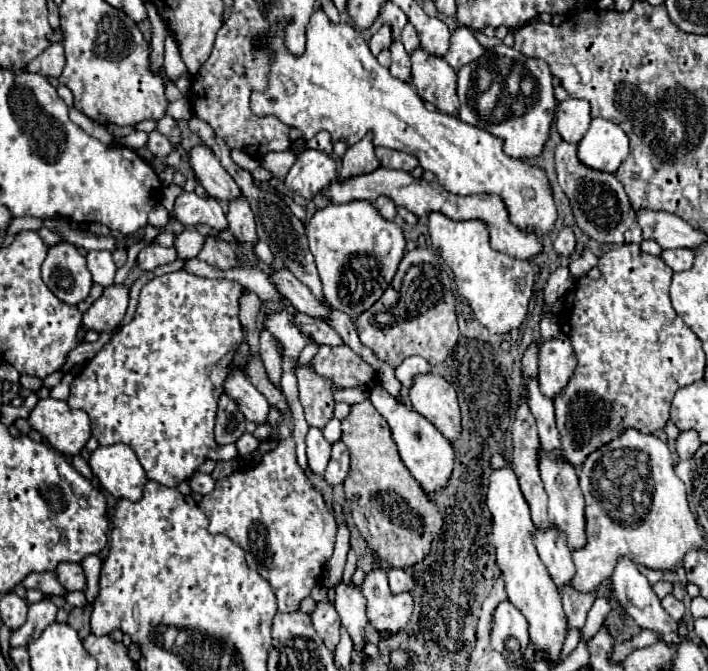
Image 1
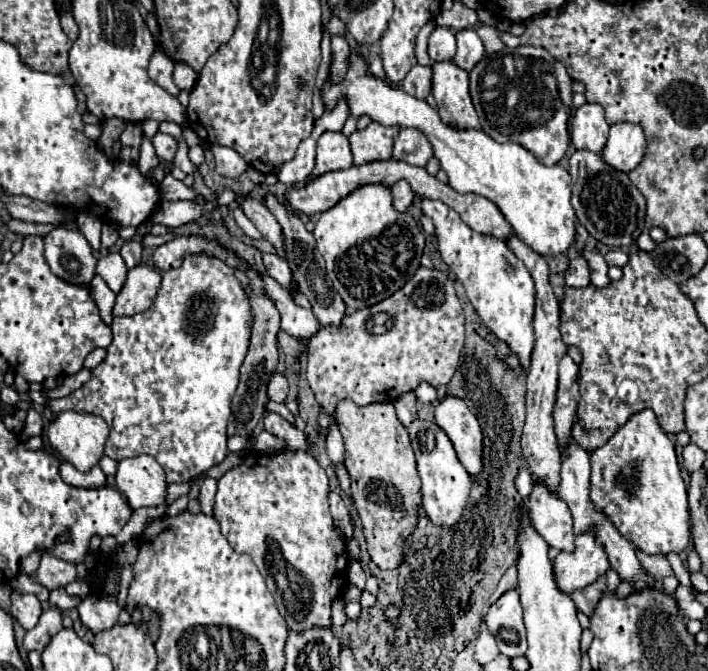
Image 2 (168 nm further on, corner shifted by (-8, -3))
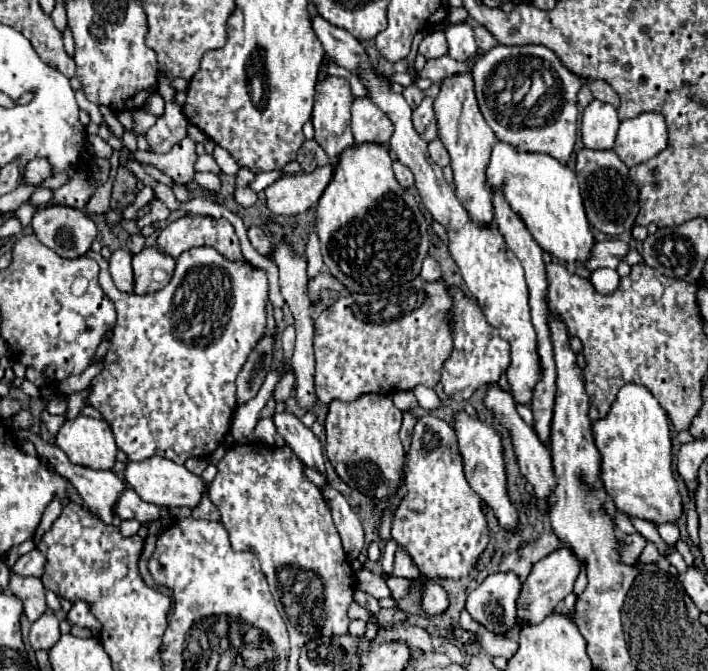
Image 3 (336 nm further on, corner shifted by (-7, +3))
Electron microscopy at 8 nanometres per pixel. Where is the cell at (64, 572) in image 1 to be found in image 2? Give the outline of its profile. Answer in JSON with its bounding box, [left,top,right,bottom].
[31,551,75,591]

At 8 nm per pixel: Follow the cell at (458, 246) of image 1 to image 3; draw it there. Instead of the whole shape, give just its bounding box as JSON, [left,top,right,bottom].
[312,15,538,403]

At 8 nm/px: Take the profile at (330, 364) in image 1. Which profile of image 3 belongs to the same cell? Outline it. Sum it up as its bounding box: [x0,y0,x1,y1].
[314,275,452,409]

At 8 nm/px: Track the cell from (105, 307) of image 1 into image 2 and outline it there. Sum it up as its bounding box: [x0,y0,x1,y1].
[113,265,163,315]

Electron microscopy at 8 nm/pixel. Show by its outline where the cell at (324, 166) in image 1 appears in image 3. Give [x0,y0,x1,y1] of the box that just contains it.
[314,77,354,159]

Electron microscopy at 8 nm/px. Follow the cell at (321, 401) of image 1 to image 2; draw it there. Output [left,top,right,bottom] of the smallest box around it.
[335,399,421,569]

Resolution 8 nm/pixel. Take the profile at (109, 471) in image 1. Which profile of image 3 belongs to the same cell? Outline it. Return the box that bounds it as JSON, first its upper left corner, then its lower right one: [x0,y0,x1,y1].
[124,457,206,507]

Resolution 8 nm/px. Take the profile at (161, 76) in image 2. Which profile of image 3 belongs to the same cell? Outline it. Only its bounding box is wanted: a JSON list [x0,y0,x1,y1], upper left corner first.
[146,81,188,153]

